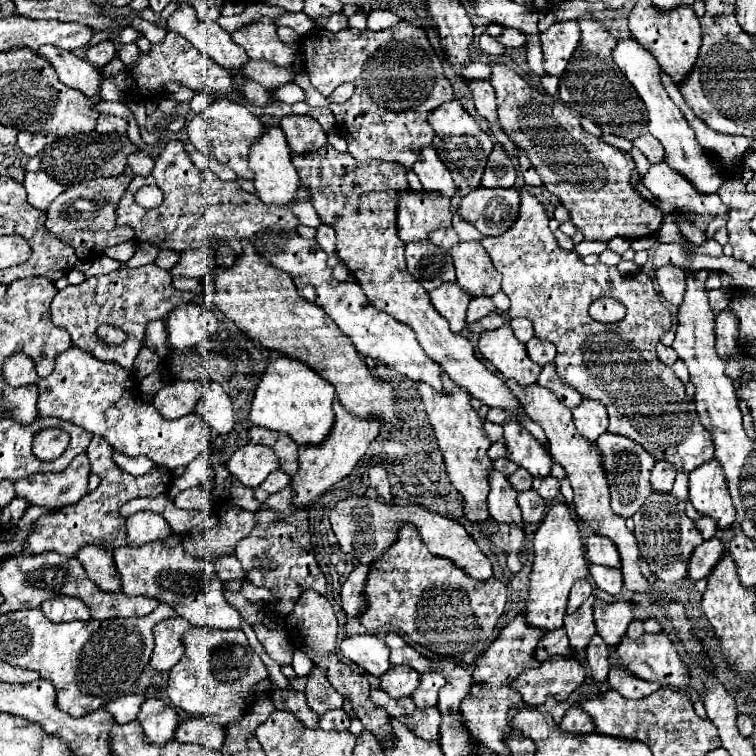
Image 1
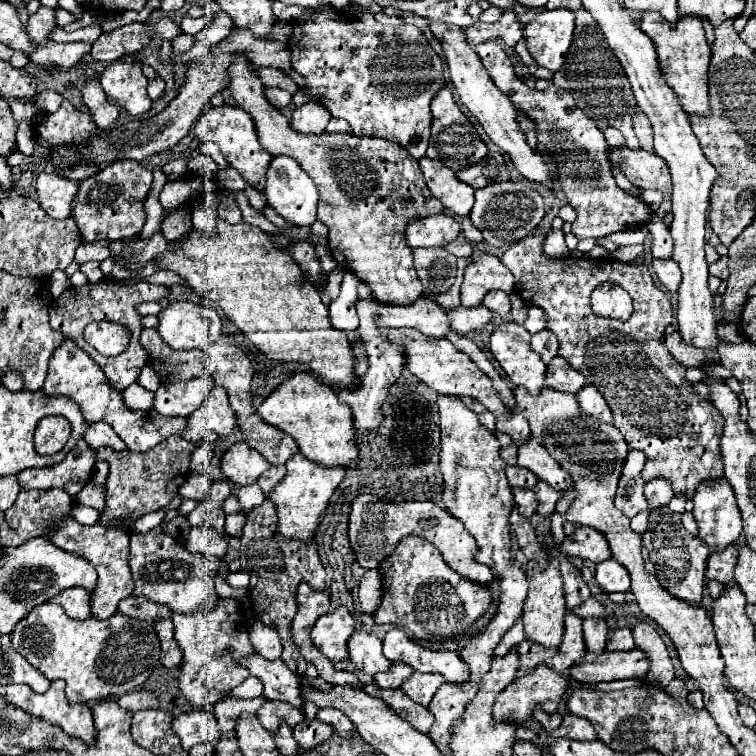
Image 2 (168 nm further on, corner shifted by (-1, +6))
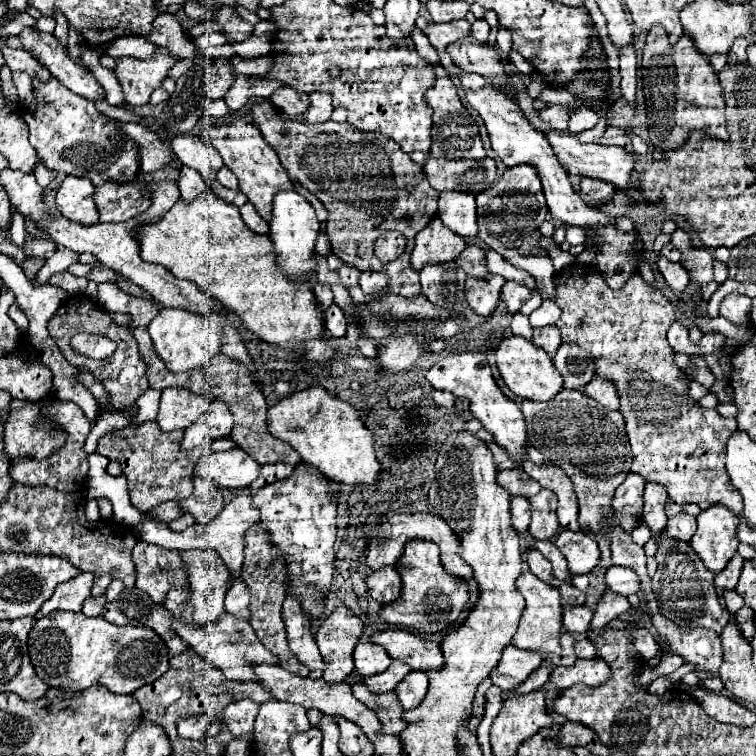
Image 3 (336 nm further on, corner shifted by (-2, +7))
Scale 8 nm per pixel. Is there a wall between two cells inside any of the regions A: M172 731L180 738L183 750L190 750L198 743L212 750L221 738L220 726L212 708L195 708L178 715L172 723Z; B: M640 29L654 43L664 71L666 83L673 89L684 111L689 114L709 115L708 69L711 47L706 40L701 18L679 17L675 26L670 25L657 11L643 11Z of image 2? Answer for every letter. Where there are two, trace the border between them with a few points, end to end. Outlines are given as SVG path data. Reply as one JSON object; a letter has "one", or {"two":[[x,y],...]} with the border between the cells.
{"A":"one","B":"one"}

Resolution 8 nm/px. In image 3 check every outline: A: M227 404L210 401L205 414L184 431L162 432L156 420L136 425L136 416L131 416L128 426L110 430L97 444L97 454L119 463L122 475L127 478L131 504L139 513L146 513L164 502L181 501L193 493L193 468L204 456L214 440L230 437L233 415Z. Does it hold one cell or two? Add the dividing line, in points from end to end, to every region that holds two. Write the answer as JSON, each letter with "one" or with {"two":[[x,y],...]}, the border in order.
{"A":{"two":[[184,431],[180,442],[180,449],[182,451],[189,451],[198,446],[206,448]]}}

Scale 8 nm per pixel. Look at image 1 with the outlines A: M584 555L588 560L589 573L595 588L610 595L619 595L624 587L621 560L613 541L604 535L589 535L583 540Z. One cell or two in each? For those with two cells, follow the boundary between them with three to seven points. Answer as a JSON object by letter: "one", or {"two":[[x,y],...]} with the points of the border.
{"A":{"two":[[589,565],[593,563],[619,568]]}}

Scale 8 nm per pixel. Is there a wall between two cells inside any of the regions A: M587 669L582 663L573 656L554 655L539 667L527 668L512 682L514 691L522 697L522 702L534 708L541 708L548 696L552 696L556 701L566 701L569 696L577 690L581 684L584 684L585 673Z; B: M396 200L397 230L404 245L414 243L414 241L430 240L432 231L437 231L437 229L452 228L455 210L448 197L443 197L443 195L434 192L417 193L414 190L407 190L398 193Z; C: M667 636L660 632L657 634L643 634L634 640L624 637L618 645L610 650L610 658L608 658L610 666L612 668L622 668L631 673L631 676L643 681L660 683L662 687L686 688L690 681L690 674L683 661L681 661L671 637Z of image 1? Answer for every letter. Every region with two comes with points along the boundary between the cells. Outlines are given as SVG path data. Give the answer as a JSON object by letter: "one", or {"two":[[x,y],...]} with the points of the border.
{"A":"one","B":"one","C":"one"}

